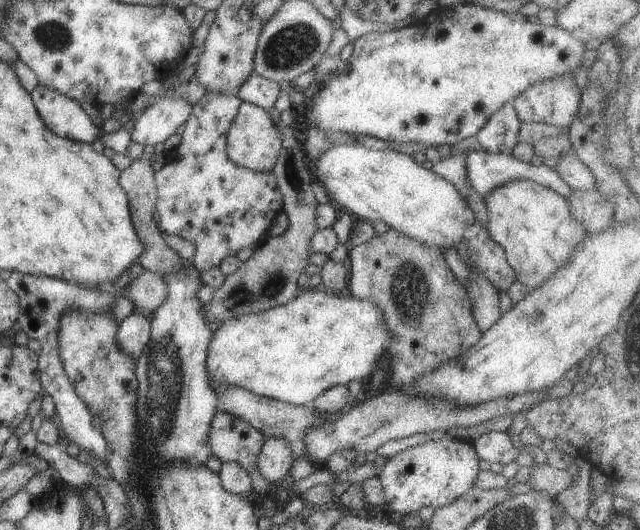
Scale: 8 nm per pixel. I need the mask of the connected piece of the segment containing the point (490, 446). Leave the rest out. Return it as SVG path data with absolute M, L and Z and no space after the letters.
M489 431L476 439L473 444L480 459L487 459L491 464L507 464L522 453L515 448L508 432Z

